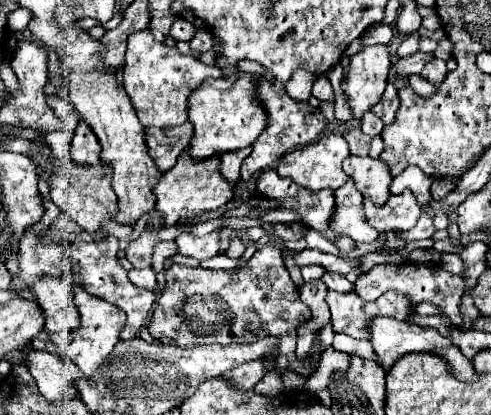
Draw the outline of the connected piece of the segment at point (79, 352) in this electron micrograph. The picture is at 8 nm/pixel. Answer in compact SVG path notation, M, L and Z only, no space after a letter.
M72 285L70 289L76 295L76 305L80 309L80 317L82 317L82 327L76 333L68 333L68 335L52 335L50 341L54 343L54 347L58 349L58 355L66 361L74 361L80 371L92 379L94 373L98 371L98 367L106 361L106 357L110 355L110 351L114 349L114 345L118 343L118 333L120 327L124 325L124 313L116 311L116 307L112 307L110 303L104 303L102 299L96 299L92 295L88 295L80 285Z

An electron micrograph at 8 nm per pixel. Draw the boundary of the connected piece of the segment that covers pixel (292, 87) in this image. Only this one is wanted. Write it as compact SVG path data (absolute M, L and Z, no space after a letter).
M296 69L292 73L292 81L286 81L284 83L284 91L290 99L294 101L308 101L310 99L310 91L312 91L312 85L320 76L310 73L308 71L302 71L302 69Z

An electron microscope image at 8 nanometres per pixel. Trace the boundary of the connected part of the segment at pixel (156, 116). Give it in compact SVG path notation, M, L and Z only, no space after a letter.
M148 29L128 37L124 89L144 127L174 127L186 123L188 97L206 77L222 77L222 71L216 65L184 57L175 46L169 47L156 41Z

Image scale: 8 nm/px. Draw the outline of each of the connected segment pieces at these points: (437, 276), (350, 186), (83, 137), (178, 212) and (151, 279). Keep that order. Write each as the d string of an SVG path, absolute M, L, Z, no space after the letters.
M406 263L402 269L396 269L392 265L376 265L366 275L360 275L354 285L356 285L354 291L366 301L374 301L382 293L392 289L402 295L408 295L408 299L412 299L414 303L432 303L432 305L440 307L448 315L452 325L456 325L456 327L462 325L462 313L460 313L458 305L460 305L460 297L462 297L462 289L464 289L464 279L460 275L450 275L444 269L430 267L430 265L428 267L414 265L414 263Z
M352 179L334 191L336 211L330 219L330 225L320 231L324 239L334 243L338 237L350 237L356 243L372 243L378 239L378 231L368 225L362 211L362 195L356 191Z
M80 121L76 127L74 145L72 145L70 153L72 153L72 159L80 165L98 165L100 143L98 143L94 131L84 121Z
M182 151L176 165L168 169L156 185L156 209L164 213L164 225L172 227L176 223L194 221L198 215L226 205L232 199L232 195L234 195L234 185L220 173L218 157L192 163L190 159L186 159L186 153Z
M132 269L128 273L130 281L136 285L136 287L144 287L148 291L152 291L156 287L156 273L154 269Z

